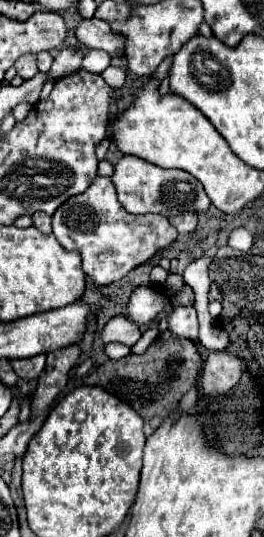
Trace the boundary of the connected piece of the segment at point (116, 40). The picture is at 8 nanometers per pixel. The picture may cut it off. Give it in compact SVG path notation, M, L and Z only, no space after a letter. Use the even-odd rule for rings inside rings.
M83 19L75 27L75 39L79 45L85 45L89 49L103 49L111 57L121 57L125 51L125 39L111 31L109 23L101 19Z

